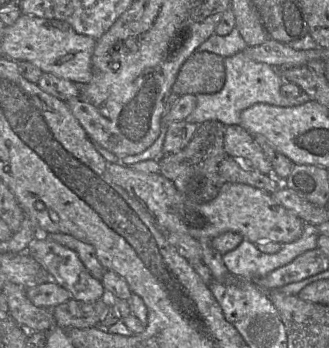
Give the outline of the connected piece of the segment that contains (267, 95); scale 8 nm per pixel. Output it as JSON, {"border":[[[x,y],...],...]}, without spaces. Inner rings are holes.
{"border":[[[243,52],[224,57],[225,83],[222,89],[216,93],[196,94],[196,106],[184,119],[190,123],[200,124],[209,120],[216,120],[224,126],[240,124],[240,113],[257,103],[268,103],[276,106],[296,106],[310,101],[308,95],[287,97],[280,91],[285,82],[277,68],[247,57]]]}

